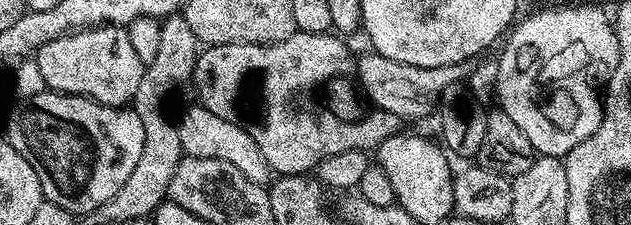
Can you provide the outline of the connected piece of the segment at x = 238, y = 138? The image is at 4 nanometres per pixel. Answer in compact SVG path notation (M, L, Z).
M191 103L182 113L182 118L177 118L178 135L182 144L182 151L188 157L203 157L204 159L224 159L224 163L232 163L244 179L257 185L269 186L272 180L272 170L264 155L258 149L246 126L228 119L220 119L220 115L212 115L204 106Z

